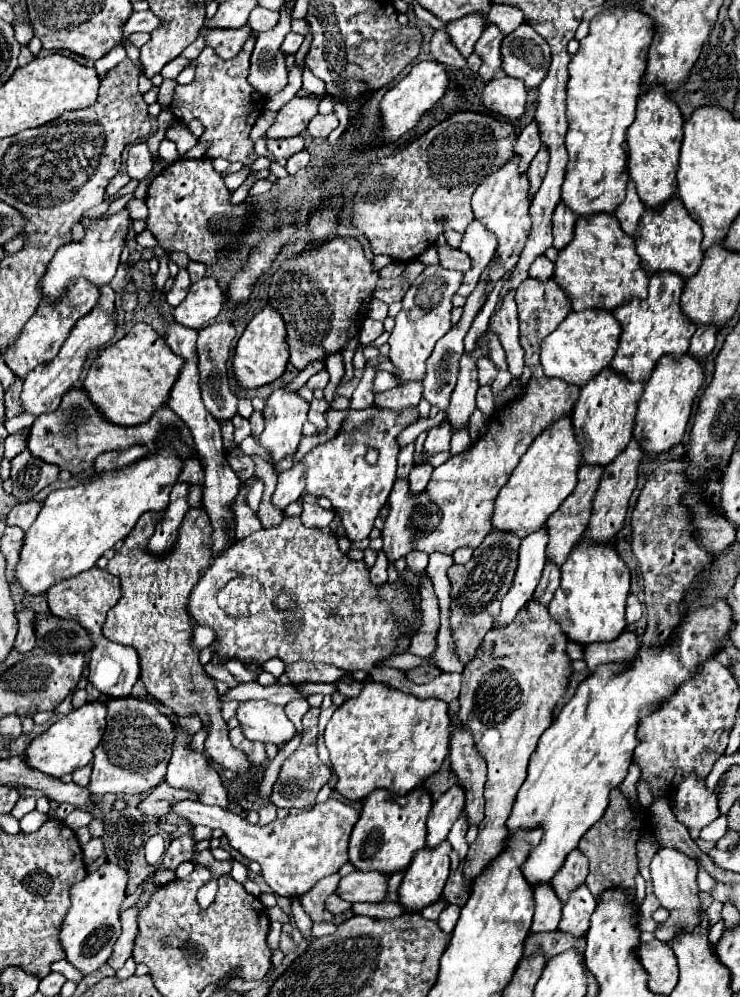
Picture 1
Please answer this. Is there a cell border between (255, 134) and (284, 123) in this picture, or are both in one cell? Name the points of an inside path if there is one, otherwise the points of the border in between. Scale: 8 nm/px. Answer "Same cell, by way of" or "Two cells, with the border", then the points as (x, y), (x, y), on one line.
Two cells, with the border (264, 139), (267, 130), (275, 122), (278, 112)

